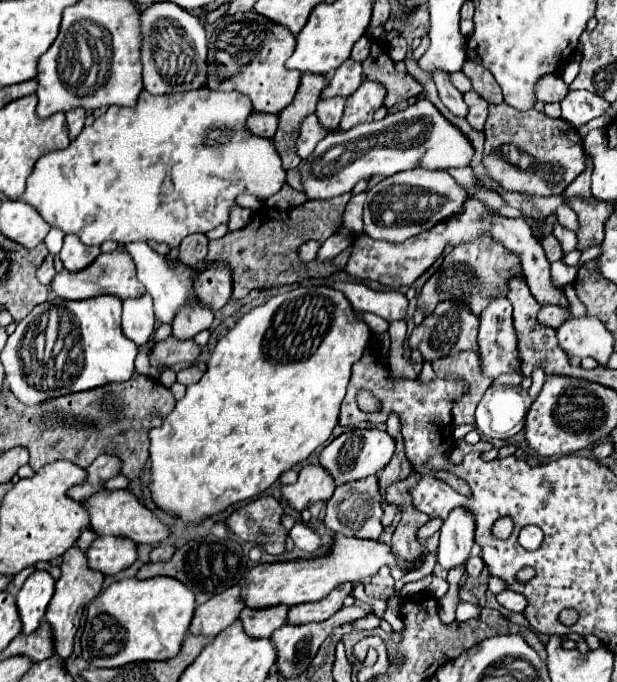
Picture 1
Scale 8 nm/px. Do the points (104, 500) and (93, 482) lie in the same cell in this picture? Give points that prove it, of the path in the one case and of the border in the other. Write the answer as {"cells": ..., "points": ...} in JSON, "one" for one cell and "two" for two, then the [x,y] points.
{"cells":"two","points":[[82,502],[86,501],[87,497],[92,497],[95,493],[101,491],[101,489],[104,489]]}

